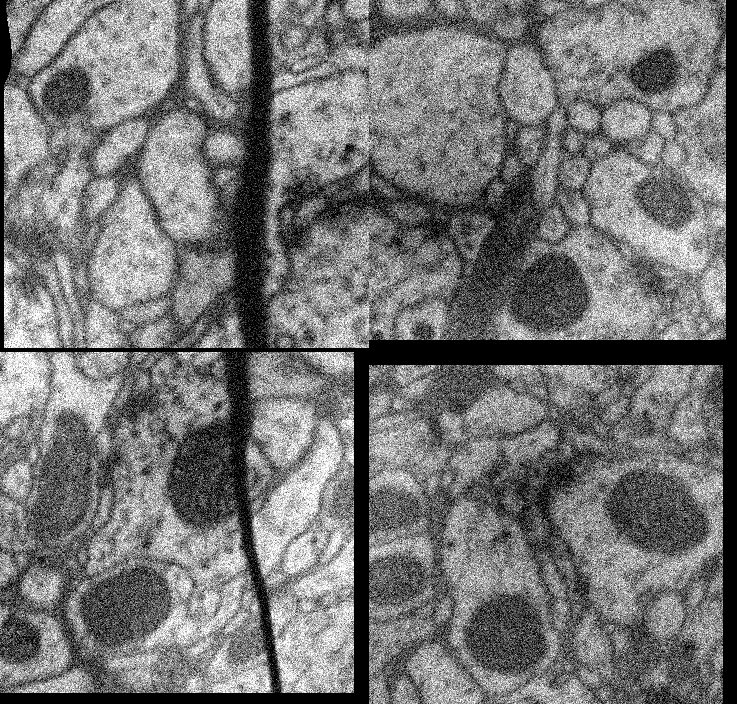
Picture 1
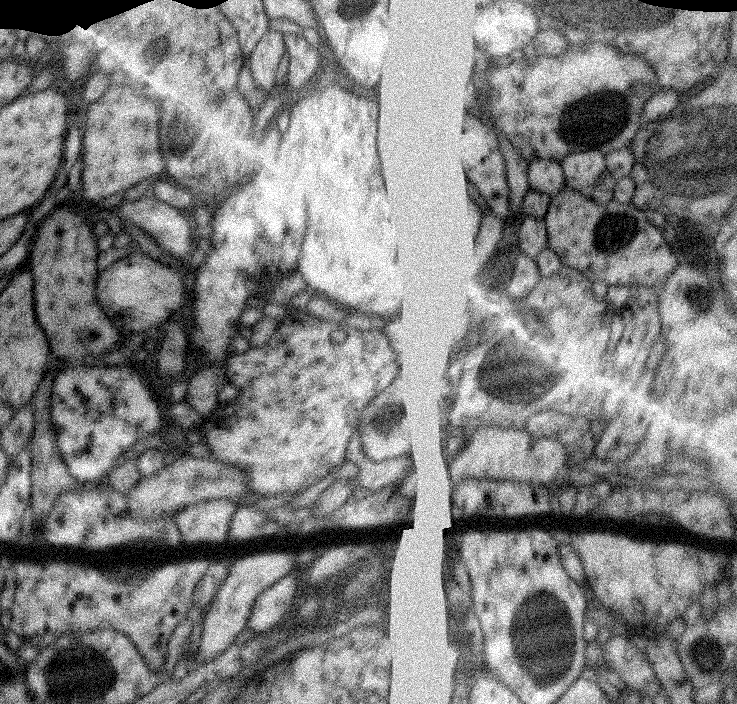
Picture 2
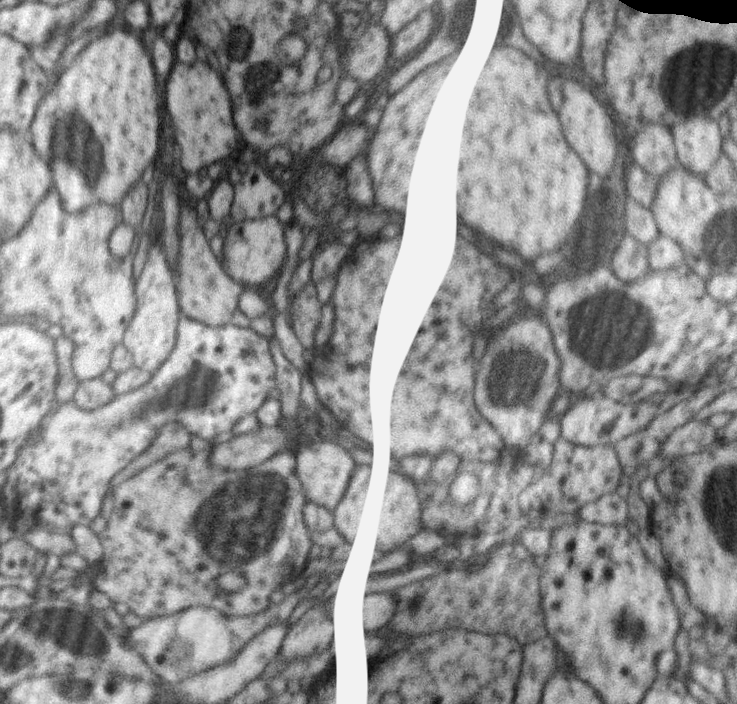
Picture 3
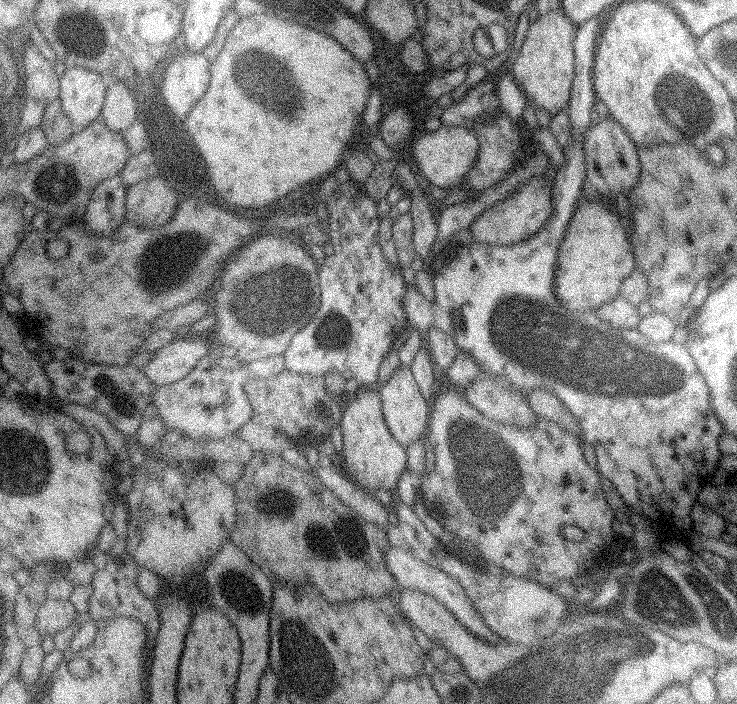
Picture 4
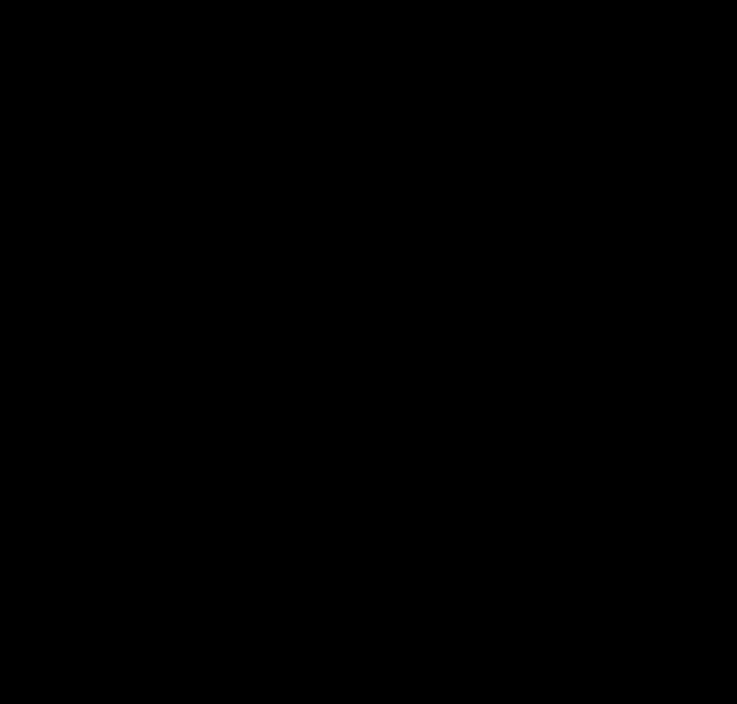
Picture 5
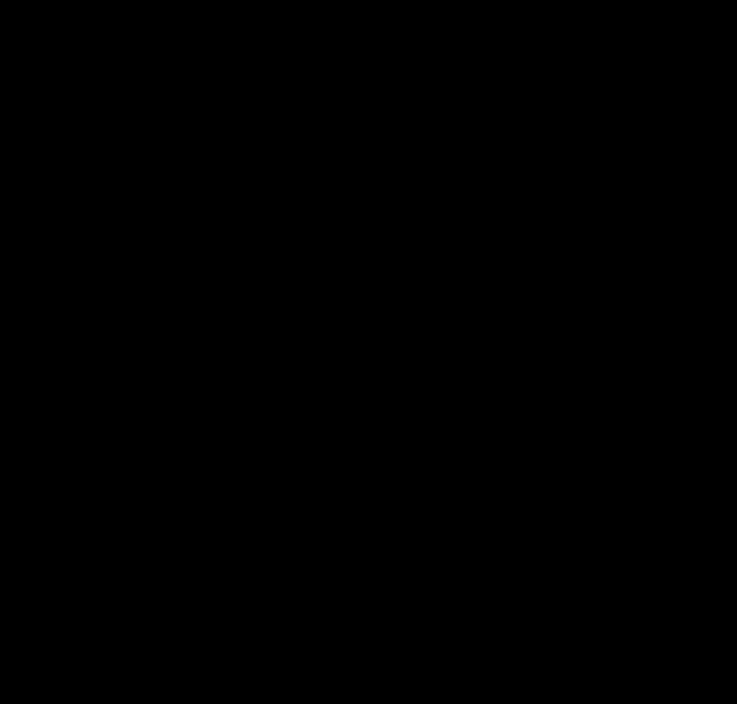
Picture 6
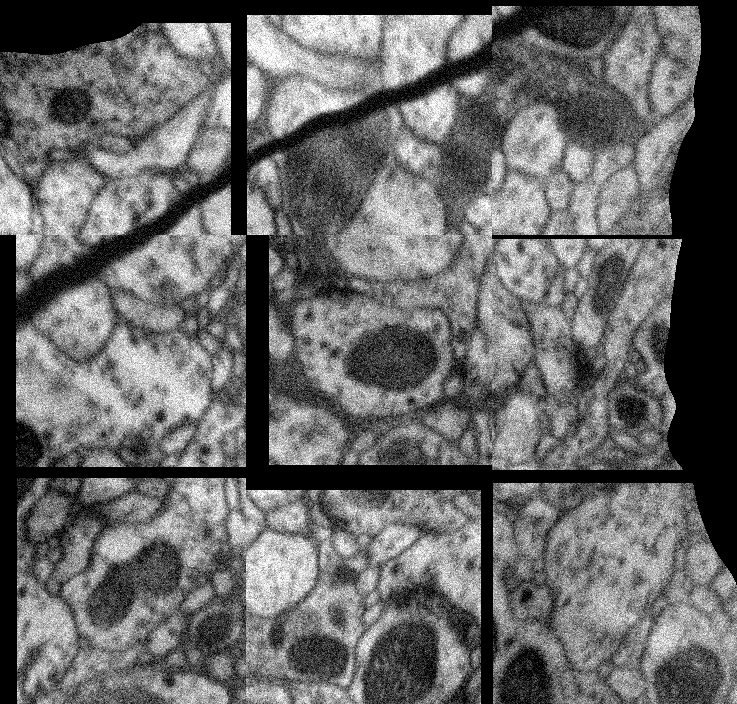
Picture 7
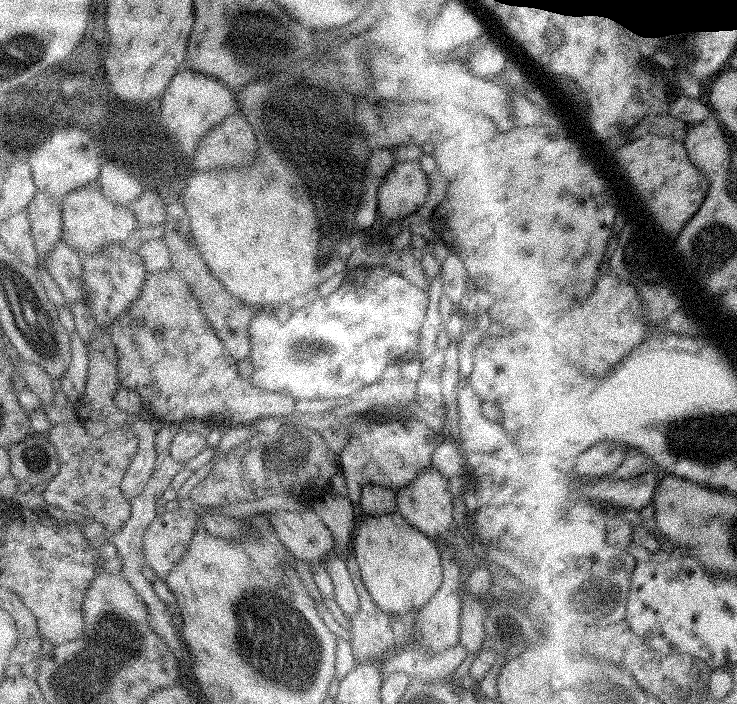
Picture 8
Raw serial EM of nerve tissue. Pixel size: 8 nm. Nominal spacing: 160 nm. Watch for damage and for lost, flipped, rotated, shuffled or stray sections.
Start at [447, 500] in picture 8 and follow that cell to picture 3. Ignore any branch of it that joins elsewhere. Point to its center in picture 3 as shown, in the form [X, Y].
[325, 468]

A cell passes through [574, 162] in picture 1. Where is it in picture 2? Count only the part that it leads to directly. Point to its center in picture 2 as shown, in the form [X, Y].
[533, 240]

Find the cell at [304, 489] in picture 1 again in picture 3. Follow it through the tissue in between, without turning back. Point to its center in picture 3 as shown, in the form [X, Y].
[314, 632]

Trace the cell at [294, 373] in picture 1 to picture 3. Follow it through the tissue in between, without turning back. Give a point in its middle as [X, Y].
[243, 451]

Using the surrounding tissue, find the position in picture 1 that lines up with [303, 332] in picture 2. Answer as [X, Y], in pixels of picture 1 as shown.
[354, 226]

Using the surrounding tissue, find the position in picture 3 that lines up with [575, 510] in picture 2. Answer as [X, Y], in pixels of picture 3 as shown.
[656, 455]

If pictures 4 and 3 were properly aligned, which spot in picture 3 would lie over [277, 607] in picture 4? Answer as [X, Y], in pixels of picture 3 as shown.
[497, 677]

